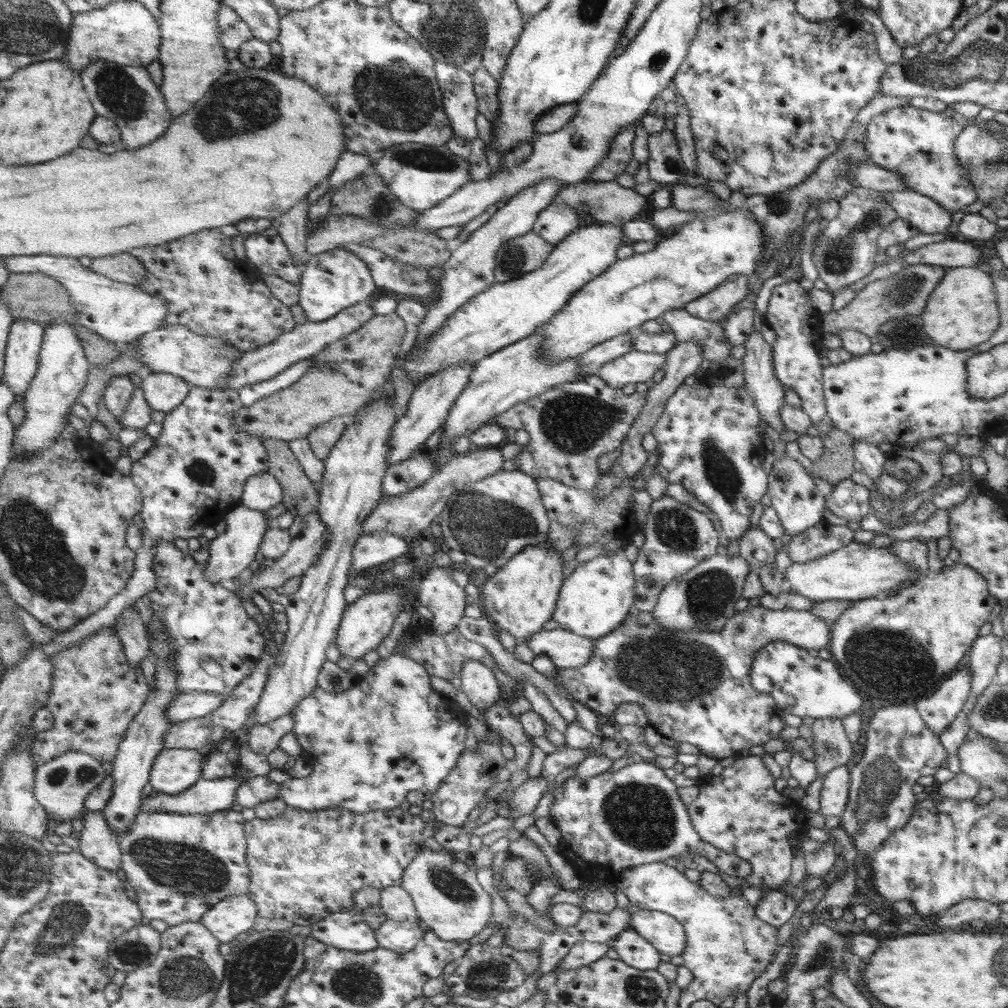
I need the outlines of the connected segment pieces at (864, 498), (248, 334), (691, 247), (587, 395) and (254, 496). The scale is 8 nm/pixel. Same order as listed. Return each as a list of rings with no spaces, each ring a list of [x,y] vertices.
[[[851,478],[835,484],[825,502],[829,504],[829,510],[845,522],[861,522],[867,514],[871,514],[871,490],[855,484]]]
[[[237,226],[217,228],[217,230],[205,230],[201,234],[191,234],[189,238],[179,238],[175,242],[165,242],[159,246],[145,246],[131,250],[139,260],[145,262],[149,274],[143,280],[141,288],[149,294],[163,294],[171,302],[171,316],[169,324],[185,324],[191,326],[199,334],[207,336],[221,336],[229,338],[233,344],[237,344],[245,352],[261,350],[263,346],[275,344],[283,334],[293,332],[295,318],[291,314],[291,306],[285,306],[281,300],[275,298],[269,286],[265,286],[261,272],[257,268],[249,268],[247,260],[239,260],[233,250],[233,240],[241,236],[243,232]]]
[[[713,194],[711,210],[717,210],[715,218],[695,218],[681,224],[677,230],[663,234],[657,240],[655,250],[649,250],[645,254],[633,254],[625,260],[617,260],[613,266],[609,266],[605,274],[593,278],[593,282],[585,284],[577,294],[573,294],[569,306],[565,306],[565,310],[561,310],[561,314],[557,314],[557,318],[553,318],[553,322],[543,328],[547,332],[547,342],[549,342],[545,346],[547,354],[555,358],[585,354],[587,350],[599,346],[601,342],[607,342],[609,338],[633,332],[649,320],[655,322],[669,310],[683,310],[687,302],[703,298],[723,282],[729,282],[731,278],[737,276],[751,276],[755,274],[757,266],[765,266],[771,262],[763,222],[759,222],[747,208],[731,210],[729,202],[719,200]]]
[[[597,374],[583,378],[581,382],[561,384],[553,390],[513,406],[505,414],[497,416],[493,422],[503,426],[505,430],[525,430],[529,434],[529,442],[523,446],[517,456],[513,456],[513,464],[517,472],[525,472],[539,478],[553,478],[565,482],[571,488],[589,490],[599,482],[597,456],[607,450],[619,446],[621,438],[627,438],[633,422],[641,414],[641,408],[647,402],[645,392],[623,394],[619,388],[609,386]]]
[[[263,472],[249,478],[241,504],[257,512],[269,512],[283,504],[283,500],[285,500],[283,482],[273,472]]]

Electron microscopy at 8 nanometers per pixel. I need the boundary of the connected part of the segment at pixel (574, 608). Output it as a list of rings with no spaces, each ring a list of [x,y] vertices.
[[[613,550],[611,556],[603,552],[575,566],[569,580],[565,580],[553,620],[561,626],[561,630],[569,630],[577,636],[599,640],[619,630],[623,622],[629,618],[629,614],[635,612],[633,600],[635,600],[633,564],[627,562],[623,550]]]

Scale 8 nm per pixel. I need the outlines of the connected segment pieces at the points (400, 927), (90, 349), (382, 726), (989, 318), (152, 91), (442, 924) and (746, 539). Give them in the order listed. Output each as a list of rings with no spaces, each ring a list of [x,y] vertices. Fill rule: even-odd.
[[[387,918],[387,922],[381,924],[377,930],[377,940],[381,948],[395,950],[399,954],[407,954],[415,950],[423,942],[425,934],[415,922],[397,922]]]
[[[27,272],[27,274],[11,274],[9,282],[3,286],[5,290],[5,298],[9,300],[11,308],[13,308],[13,318],[15,320],[33,320],[43,324],[45,328],[49,328],[53,322],[69,322],[73,326],[73,330],[77,332],[77,336],[81,338],[81,344],[85,346],[87,358],[91,364],[105,364],[105,362],[115,362],[121,354],[121,344],[107,340],[105,336],[93,332],[91,328],[87,328],[81,322],[81,316],[77,314],[75,302],[71,292],[67,290],[65,284],[61,284],[57,278],[53,278],[51,274],[39,274],[39,272]]]
[[[393,654],[381,662],[377,662],[377,666],[371,668],[371,672],[365,678],[359,678],[355,682],[353,688],[343,690],[343,692],[327,692],[325,688],[317,688],[311,696],[303,698],[297,708],[289,714],[295,718],[295,736],[299,746],[313,758],[313,772],[307,778],[293,778],[287,784],[281,786],[281,800],[287,802],[287,806],[299,808],[299,810],[329,810],[329,808],[343,808],[343,810],[353,810],[355,814],[371,814],[377,810],[395,810],[399,808],[403,802],[407,802],[409,792],[423,792],[425,796],[433,796],[441,784],[451,776],[451,772],[459,766],[459,760],[463,758],[463,754],[467,752],[467,736],[469,730],[465,726],[465,714],[457,708],[457,704],[453,704],[451,700],[443,698],[441,694],[437,694],[431,688],[431,672],[429,668],[423,668],[419,662],[415,662],[409,656],[403,654]]]
[[[947,268],[937,282],[923,308],[923,330],[939,346],[949,350],[973,350],[981,342],[987,342],[999,326],[997,292],[991,274],[975,268]]]
[[[95,60],[81,72],[81,80],[85,82],[89,100],[93,100],[93,108],[97,108],[97,116],[111,118],[121,126],[123,150],[149,146],[151,142],[163,138],[173,126],[165,96],[161,96],[161,88],[153,82],[153,76],[149,76],[149,68],[119,66],[107,60]]]
[[[423,848],[409,864],[403,888],[415,898],[419,916],[427,928],[447,942],[469,942],[487,928],[493,916],[493,898],[479,884],[477,872],[447,850],[433,852]]]
[[[749,528],[737,542],[739,558],[749,566],[749,570],[757,572],[765,564],[775,564],[777,550],[773,548],[773,540],[765,536],[759,528]]]

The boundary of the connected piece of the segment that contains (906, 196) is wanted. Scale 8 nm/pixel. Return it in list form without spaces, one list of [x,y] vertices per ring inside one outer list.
[[[903,190],[887,192],[889,204],[897,210],[897,216],[919,228],[919,234],[945,234],[951,226],[951,210],[935,202],[931,196]]]

